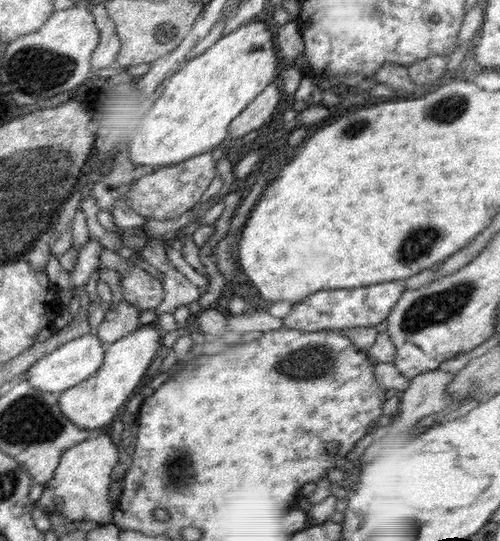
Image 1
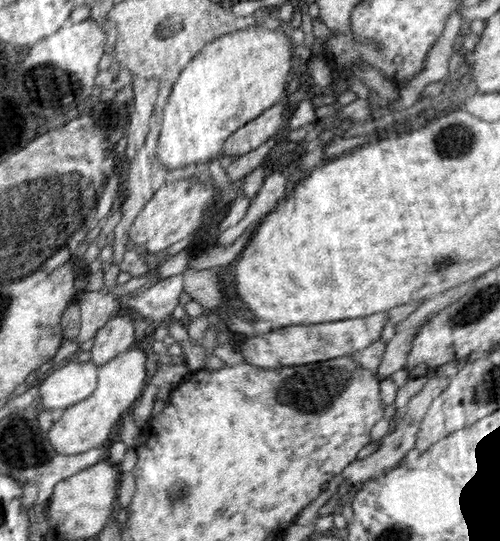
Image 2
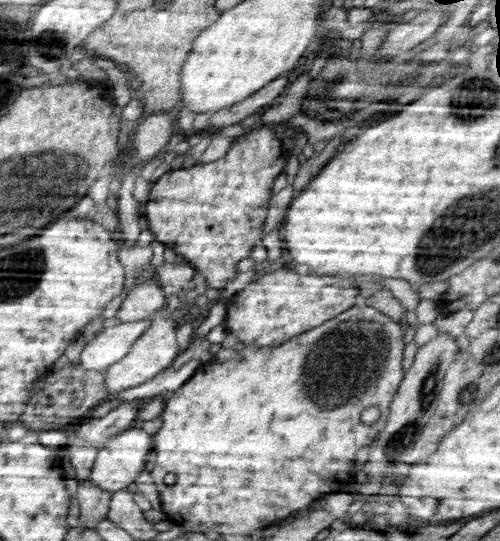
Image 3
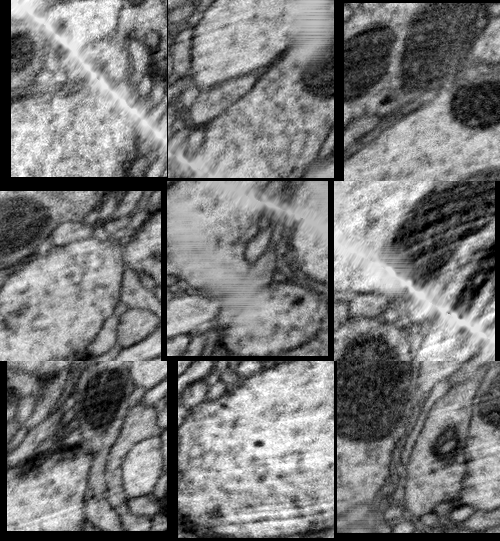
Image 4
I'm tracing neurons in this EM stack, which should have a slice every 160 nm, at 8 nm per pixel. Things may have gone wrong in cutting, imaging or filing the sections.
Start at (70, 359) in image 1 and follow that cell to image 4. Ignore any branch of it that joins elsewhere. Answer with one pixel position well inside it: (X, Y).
(180, 316)

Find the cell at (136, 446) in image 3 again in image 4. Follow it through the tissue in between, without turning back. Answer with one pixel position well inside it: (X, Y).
(142, 468)

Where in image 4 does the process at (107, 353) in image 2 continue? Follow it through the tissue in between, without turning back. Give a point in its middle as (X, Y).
(135, 326)

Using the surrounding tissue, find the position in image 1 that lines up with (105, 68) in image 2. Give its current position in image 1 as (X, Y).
(102, 55)

